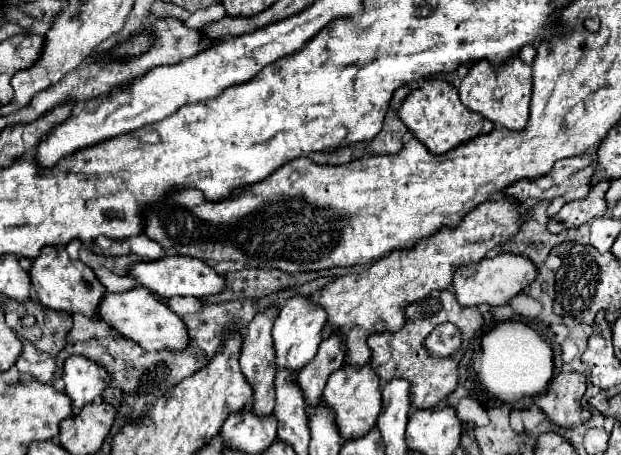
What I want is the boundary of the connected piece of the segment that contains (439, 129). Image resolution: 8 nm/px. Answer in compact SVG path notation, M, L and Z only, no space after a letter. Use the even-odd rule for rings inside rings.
M422 80L420 86L412 90L402 102L398 116L432 154L444 154L480 134L491 132L494 128L493 123L482 114L462 106L458 100L458 90L444 80Z

